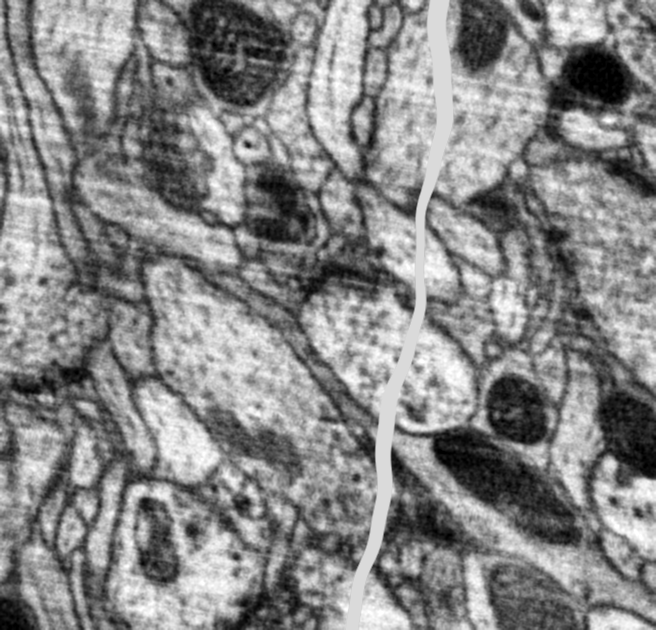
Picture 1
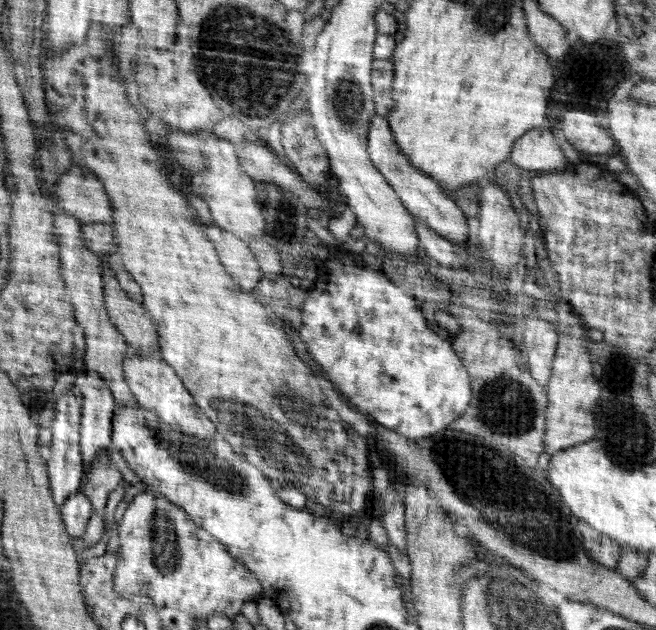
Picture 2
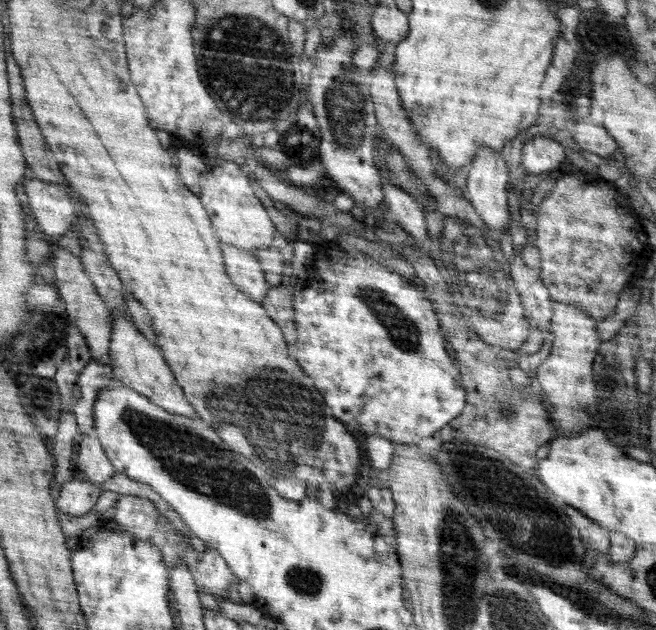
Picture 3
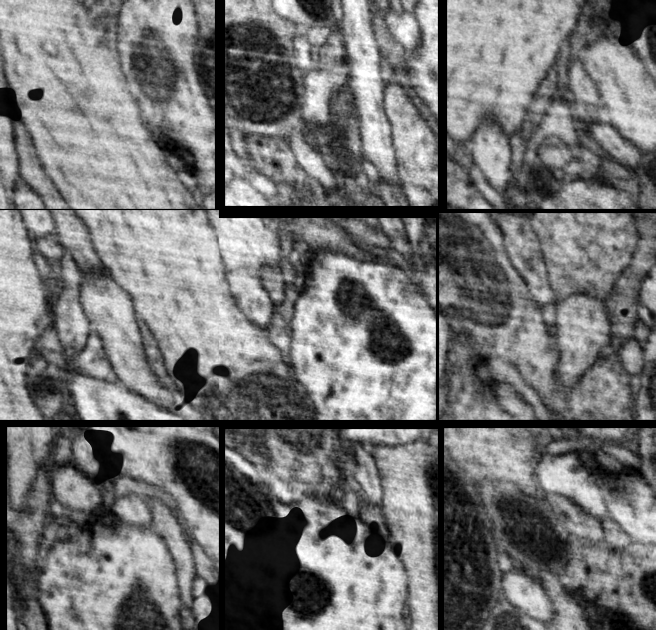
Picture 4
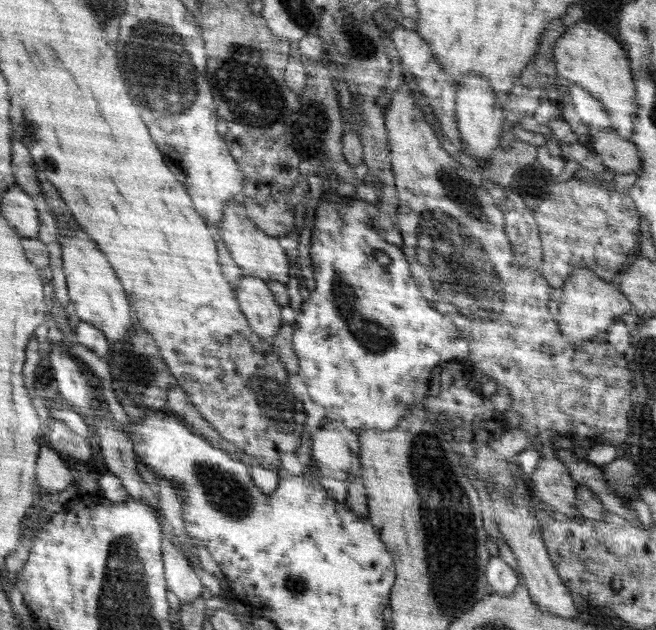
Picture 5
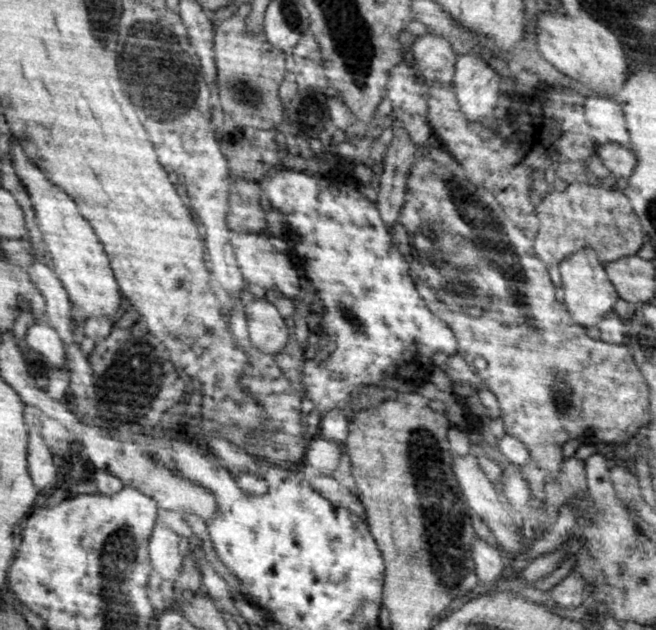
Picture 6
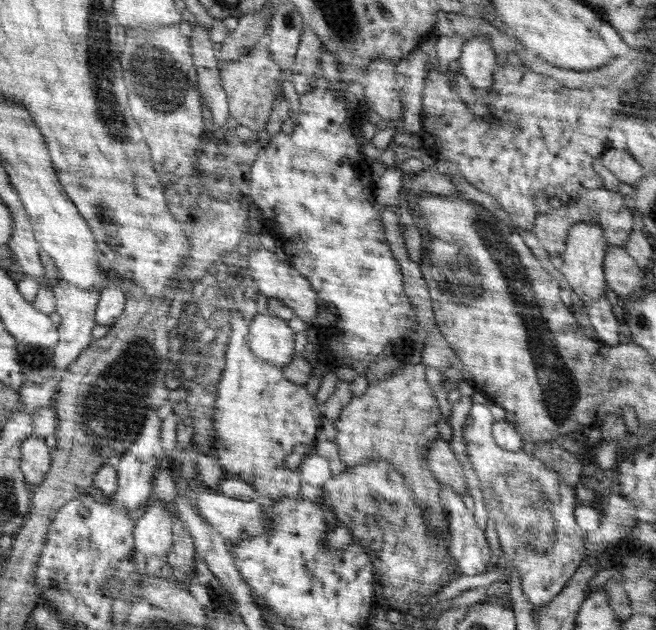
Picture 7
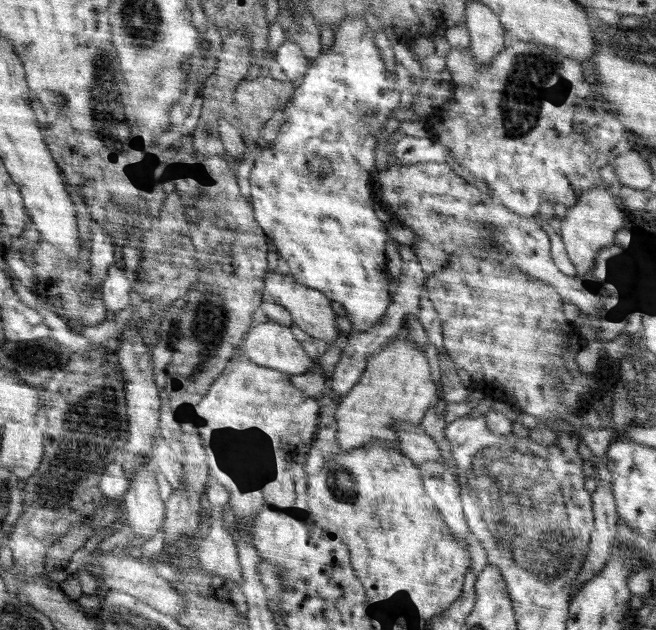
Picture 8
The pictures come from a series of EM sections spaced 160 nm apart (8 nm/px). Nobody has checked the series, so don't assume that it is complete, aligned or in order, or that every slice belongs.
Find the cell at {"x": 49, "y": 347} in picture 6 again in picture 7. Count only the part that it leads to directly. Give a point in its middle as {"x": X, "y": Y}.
{"x": 18, "y": 315}

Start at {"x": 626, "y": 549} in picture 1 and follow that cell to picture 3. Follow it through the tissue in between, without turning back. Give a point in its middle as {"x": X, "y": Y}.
{"x": 594, "y": 537}

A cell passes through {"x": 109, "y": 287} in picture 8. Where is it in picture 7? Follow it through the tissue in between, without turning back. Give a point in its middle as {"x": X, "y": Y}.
{"x": 111, "y": 306}

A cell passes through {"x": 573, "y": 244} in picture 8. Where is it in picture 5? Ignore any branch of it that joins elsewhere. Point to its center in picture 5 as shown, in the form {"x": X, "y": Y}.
{"x": 589, "y": 305}

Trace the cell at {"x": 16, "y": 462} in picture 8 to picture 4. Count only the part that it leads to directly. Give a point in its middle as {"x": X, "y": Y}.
{"x": 74, "y": 489}

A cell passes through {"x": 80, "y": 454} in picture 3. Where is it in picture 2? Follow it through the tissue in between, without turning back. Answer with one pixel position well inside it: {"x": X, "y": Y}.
{"x": 102, "y": 476}

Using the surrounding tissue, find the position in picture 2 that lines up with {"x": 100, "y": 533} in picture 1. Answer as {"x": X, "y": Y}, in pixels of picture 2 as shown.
{"x": 111, "y": 534}

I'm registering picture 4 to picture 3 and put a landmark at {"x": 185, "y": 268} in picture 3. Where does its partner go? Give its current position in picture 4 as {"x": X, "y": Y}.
{"x": 184, "y": 268}

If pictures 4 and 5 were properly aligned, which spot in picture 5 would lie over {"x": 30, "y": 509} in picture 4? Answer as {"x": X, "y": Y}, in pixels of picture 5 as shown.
{"x": 23, "y": 502}

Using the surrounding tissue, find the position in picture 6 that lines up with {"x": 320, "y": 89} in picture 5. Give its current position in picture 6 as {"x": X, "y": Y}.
{"x": 320, "y": 89}

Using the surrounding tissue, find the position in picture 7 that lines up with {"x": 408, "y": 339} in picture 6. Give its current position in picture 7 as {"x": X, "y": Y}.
{"x": 408, "y": 339}

